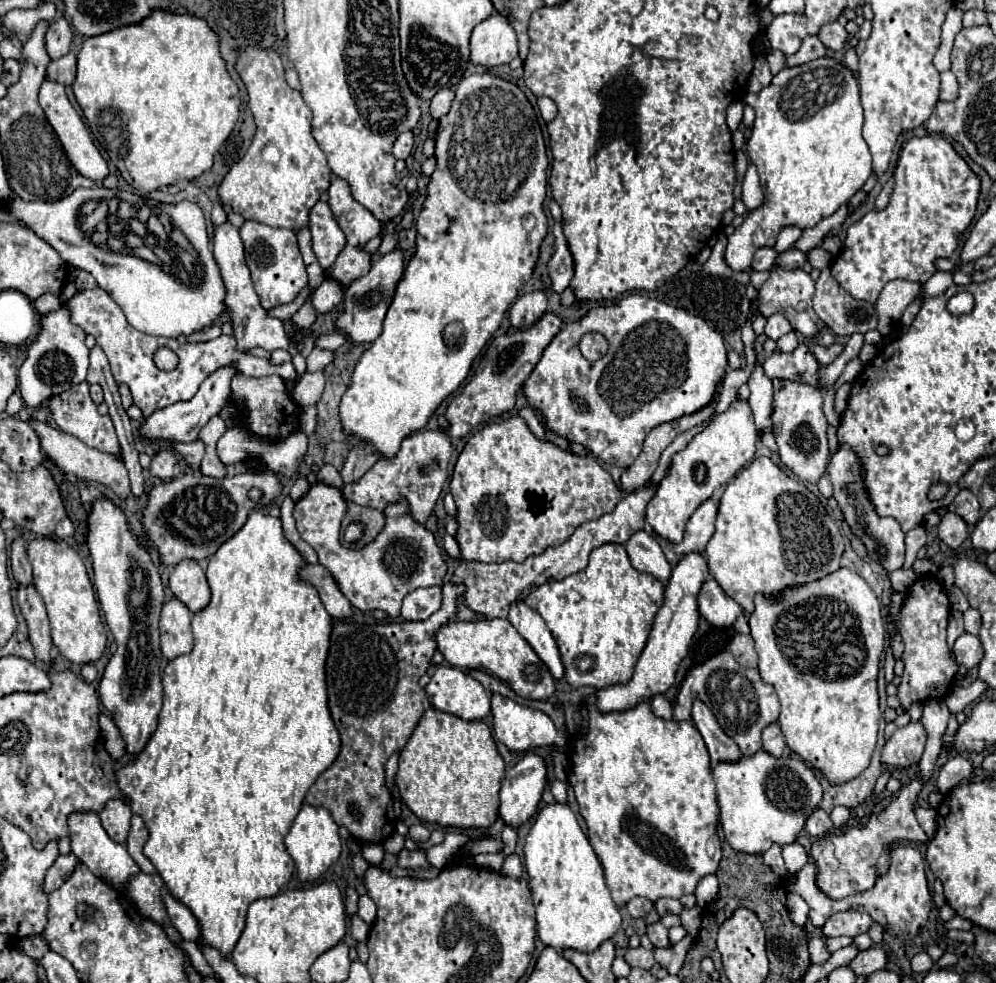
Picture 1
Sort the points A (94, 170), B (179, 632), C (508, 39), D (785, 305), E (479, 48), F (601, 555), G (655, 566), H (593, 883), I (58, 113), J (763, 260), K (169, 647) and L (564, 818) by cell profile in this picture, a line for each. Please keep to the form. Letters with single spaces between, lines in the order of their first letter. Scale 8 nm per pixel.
A I
B K
C E
D
F
G
H L
J

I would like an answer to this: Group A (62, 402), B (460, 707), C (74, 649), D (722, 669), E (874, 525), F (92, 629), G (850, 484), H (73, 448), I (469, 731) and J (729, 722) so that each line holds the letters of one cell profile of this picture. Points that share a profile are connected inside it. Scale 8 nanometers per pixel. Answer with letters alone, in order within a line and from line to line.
A
B
C F
D J
E G
H
I

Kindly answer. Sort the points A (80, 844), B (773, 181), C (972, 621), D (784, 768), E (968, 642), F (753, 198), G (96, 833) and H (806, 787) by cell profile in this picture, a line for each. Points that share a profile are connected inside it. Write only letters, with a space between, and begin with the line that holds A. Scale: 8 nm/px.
A G
B
C
D H
E
F

